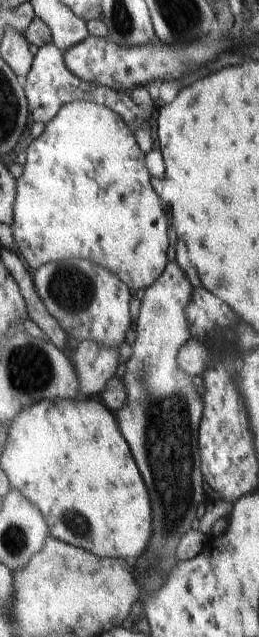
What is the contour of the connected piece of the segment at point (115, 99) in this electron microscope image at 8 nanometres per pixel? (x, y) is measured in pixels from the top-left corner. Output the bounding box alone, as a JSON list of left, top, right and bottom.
[22,41,151,135]

